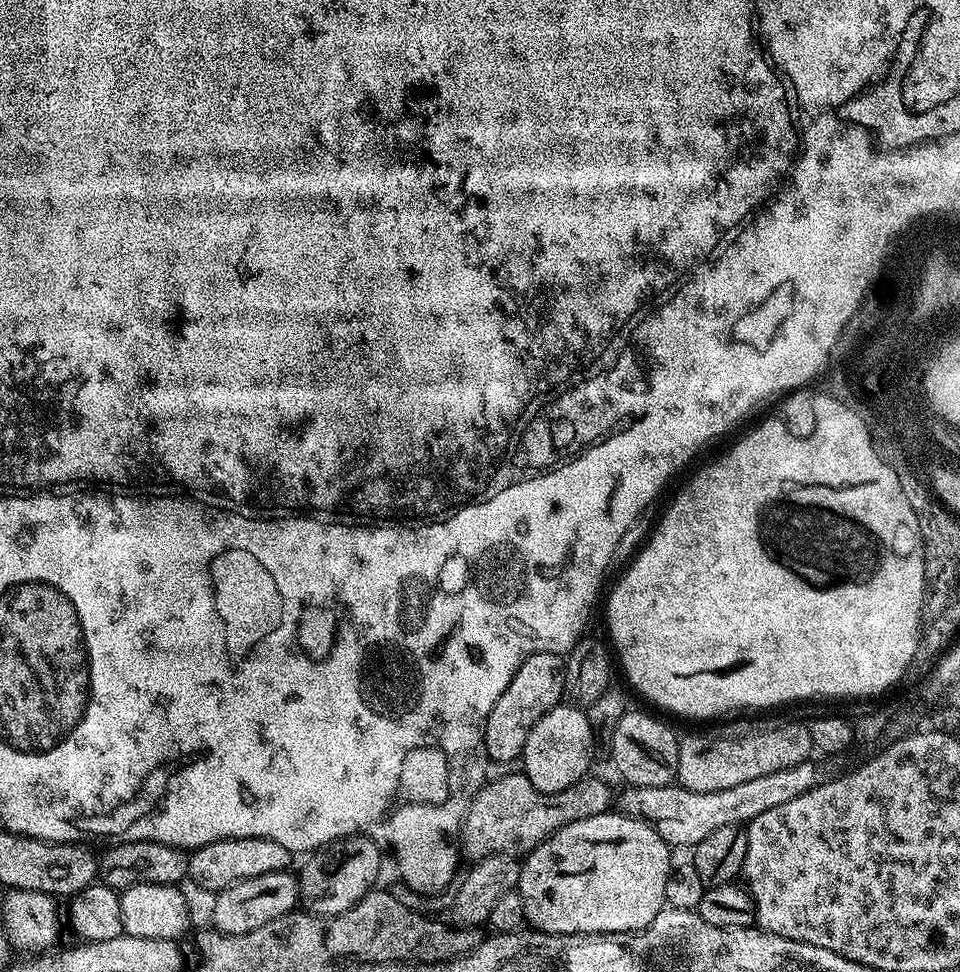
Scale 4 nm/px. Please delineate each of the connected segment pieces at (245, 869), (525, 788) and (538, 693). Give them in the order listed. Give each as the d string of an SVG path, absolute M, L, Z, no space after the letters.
M270 838L219 840L195 849L189 855L187 879L193 880L198 887L205 888L209 894L215 894L246 878L258 878L262 874L289 871L293 867L292 860L294 854L279 842L270 842Z
M515 772L514 774L510 774L509 776L499 776L496 780L488 780L485 783L484 787L478 790L478 794L475 798L470 802L470 806L468 807L468 812L464 815L464 825L460 828L460 838L459 845L462 849L463 855L465 857L469 856L469 861L479 862L481 860L485 860L487 856L510 856L513 858L523 858L528 855L528 853L532 852L536 849L541 842L545 840L550 834L554 834L561 828L562 826L566 826L570 822L582 822L582 818L594 818L598 814L602 814L603 812L609 811L611 802L614 800L614 792L612 796L612 792L607 788L606 785L603 784L600 780L595 780L595 775L589 774L584 777L584 779L579 780L578 782L574 782L574 786L566 786L566 790L562 790L561 792L540 792L535 786L530 782L530 778L526 775L521 774L520 772Z
M534 654L518 666L514 678L510 678L510 686L502 690L502 698L494 702L494 710L486 718L484 745L491 762L514 762L524 755L526 738L530 738L530 730L538 726L538 722L550 710L554 710L565 699L564 665L565 657L561 654Z

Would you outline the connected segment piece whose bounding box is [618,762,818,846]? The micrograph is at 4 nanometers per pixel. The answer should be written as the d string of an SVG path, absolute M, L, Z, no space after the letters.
M805 762L798 766L790 766L790 770L778 770L778 774L766 774L766 778L754 778L754 782L742 782L742 786L734 786L734 790L710 794L698 794L679 786L666 788L628 786L621 796L619 793L618 808L623 815L633 816L635 820L644 820L652 825L669 846L677 846L676 844L694 846L702 842L706 834L714 834L714 830L722 826L747 825L749 820L758 818L762 810L782 806L782 802L790 802L790 798L806 794L806 790L815 788L817 783L815 766L812 762Z

